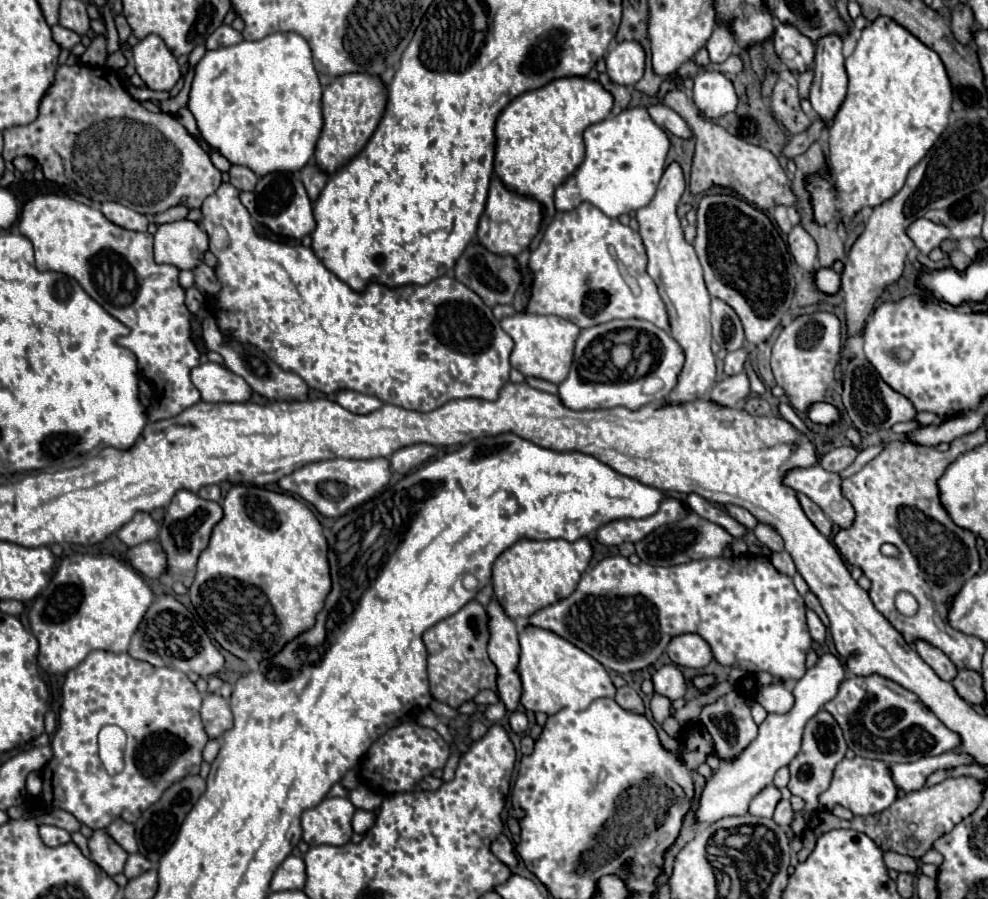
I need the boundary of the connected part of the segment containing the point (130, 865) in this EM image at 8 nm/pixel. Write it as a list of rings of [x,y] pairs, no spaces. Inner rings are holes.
[[[129,854],[127,862],[125,862],[125,870],[123,870],[123,874],[125,874],[127,878],[135,878],[135,876],[143,874],[147,868],[151,868],[151,862],[149,862],[145,856]]]

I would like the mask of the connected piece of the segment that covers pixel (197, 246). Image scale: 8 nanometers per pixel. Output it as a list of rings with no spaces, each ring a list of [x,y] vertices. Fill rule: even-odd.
[[[191,220],[163,224],[155,232],[155,262],[171,264],[179,270],[193,270],[203,262],[207,234]]]

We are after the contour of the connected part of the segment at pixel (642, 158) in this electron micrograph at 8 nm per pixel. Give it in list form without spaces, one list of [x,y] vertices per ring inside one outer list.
[[[627,108],[617,116],[611,116],[603,122],[591,124],[585,134],[585,160],[583,164],[573,172],[571,178],[567,178],[557,190],[555,190],[555,208],[557,210],[573,210],[577,208],[581,202],[591,202],[593,206],[597,206],[605,216],[609,218],[617,218],[621,214],[629,214],[635,212],[643,206],[647,206],[651,202],[651,198],[655,196],[657,184],[661,180],[661,174],[665,170],[665,158],[667,158],[667,150],[669,150],[669,140],[667,134],[663,132],[663,128],[659,128],[649,112],[645,108]]]

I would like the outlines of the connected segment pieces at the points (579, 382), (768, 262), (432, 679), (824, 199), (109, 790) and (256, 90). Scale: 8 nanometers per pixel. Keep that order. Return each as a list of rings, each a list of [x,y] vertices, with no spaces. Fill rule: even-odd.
[[[613,320],[601,326],[581,330],[575,344],[575,360],[569,376],[559,384],[559,400],[571,410],[593,410],[593,408],[615,408],[625,406],[637,410],[653,400],[665,400],[677,384],[677,376],[683,366],[681,346],[661,328],[647,320]]]
[[[707,194],[697,208],[697,238],[693,242],[713,298],[727,302],[745,328],[749,344],[769,340],[781,314],[795,294],[795,266],[787,244],[773,222],[755,206],[729,194]]]
[[[471,600],[459,612],[437,622],[423,634],[423,642],[429,652],[427,668],[431,696],[435,700],[445,702],[451,708],[459,708],[463,702],[471,700],[481,688],[495,690],[497,670],[487,656],[487,640],[489,640],[489,614],[485,606],[481,606],[477,600]]]
[[[877,16],[869,26],[863,28],[853,54],[845,60],[845,70],[849,76],[847,98],[829,126],[829,158],[835,174],[839,174],[839,180],[829,174],[827,178],[811,176],[809,180],[815,220],[819,224],[829,224],[835,214],[853,218],[863,206],[873,208],[895,196],[903,188],[909,170],[929,152],[929,148],[947,128],[951,114],[951,80],[939,54],[927,48],[919,38],[889,16]]]
[[[93,650],[77,668],[73,668],[71,672],[67,672],[65,676],[65,684],[63,684],[63,702],[61,702],[61,710],[59,710],[59,726],[57,726],[57,732],[53,736],[53,760],[47,762],[47,768],[43,768],[41,772],[41,778],[43,778],[43,794],[39,798],[41,806],[45,808],[51,808],[51,804],[55,808],[61,808],[61,810],[67,810],[71,812],[81,824],[87,824],[91,830],[99,830],[99,828],[107,828],[107,824],[111,824],[113,820],[117,818],[123,818],[127,822],[135,822],[151,804],[155,804],[161,794],[177,780],[181,780],[183,776],[187,774],[199,774],[199,766],[201,766],[201,752],[207,744],[207,734],[203,732],[203,724],[201,724],[201,716],[199,716],[199,708],[201,708],[201,694],[197,692],[195,684],[187,678],[185,672],[179,672],[175,668],[155,668],[147,662],[141,662],[141,660],[135,660],[131,658],[129,654],[113,654],[113,652],[105,652],[105,650]],[[107,724],[117,724],[125,730],[127,734],[127,744],[125,744],[125,750],[123,750],[123,772],[115,774],[115,776],[109,776],[107,770],[103,768],[99,756],[97,756],[97,734],[103,726]]]
[[[277,32],[259,42],[243,40],[235,46],[207,50],[195,66],[187,108],[197,120],[201,138],[211,148],[231,164],[243,164],[257,176],[265,176],[267,172],[297,172],[313,158],[313,150],[323,128],[321,92],[323,88],[313,68],[311,48],[305,38],[295,32]]]

